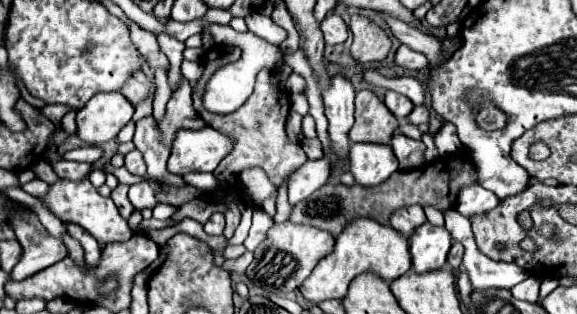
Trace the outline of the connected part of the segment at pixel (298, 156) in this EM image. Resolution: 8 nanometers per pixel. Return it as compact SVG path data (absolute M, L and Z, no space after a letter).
M215 44L211 50L207 50L205 54L205 62L203 62L203 76L199 78L197 86L193 88L193 106L197 110L197 114L205 120L207 126L213 126L215 130L221 130L221 132L227 132L229 136L233 136L235 140L235 148L233 152L221 160L221 166L217 166L217 170L213 172L213 176L217 178L217 188L211 192L211 196L215 198L215 202L219 204L225 204L227 210L225 210L225 218L227 218L227 226L225 226L225 238L231 238L235 228L239 226L239 220L241 220L241 210L237 206L237 198L241 196L241 188L239 188L239 174L247 168L263 168L265 174L269 176L269 180L273 182L273 186L279 186L283 176L297 170L299 166L305 164L307 156L301 148L299 142L291 142L289 136L287 136L287 130L285 130L285 120L287 120L287 112L289 112L289 106L291 106L291 100L289 100L289 92L287 90L281 90L273 84L273 70L271 68L263 68L261 74L257 74L257 82L255 82L255 90L253 94L249 96L249 100L245 102L243 108L239 108L237 112L231 112L231 114L211 114L203 108L201 104L201 98L203 98L203 90L205 90L205 84L207 80L213 76L213 72L217 68L221 68L221 64L229 64L233 60L237 60L241 54L241 48L237 46L225 46L225 44Z

